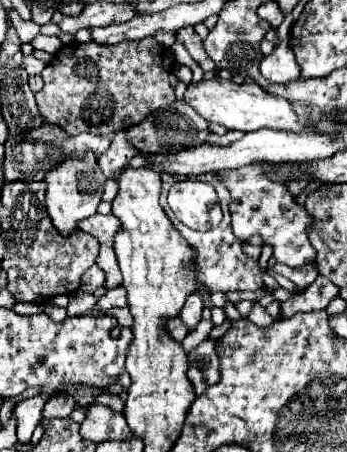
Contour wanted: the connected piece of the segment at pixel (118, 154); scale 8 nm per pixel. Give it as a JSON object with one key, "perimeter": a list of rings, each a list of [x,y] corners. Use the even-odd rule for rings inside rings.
{"perimeter":[[[115,134],[113,142],[111,142],[111,148],[97,158],[97,164],[99,164],[101,172],[103,172],[107,178],[111,178],[115,172],[119,172],[121,168],[125,168],[125,166],[129,164],[129,160],[137,154],[137,150],[127,142],[125,136],[123,136],[125,142],[117,140],[117,136],[119,136],[119,134]]]}

